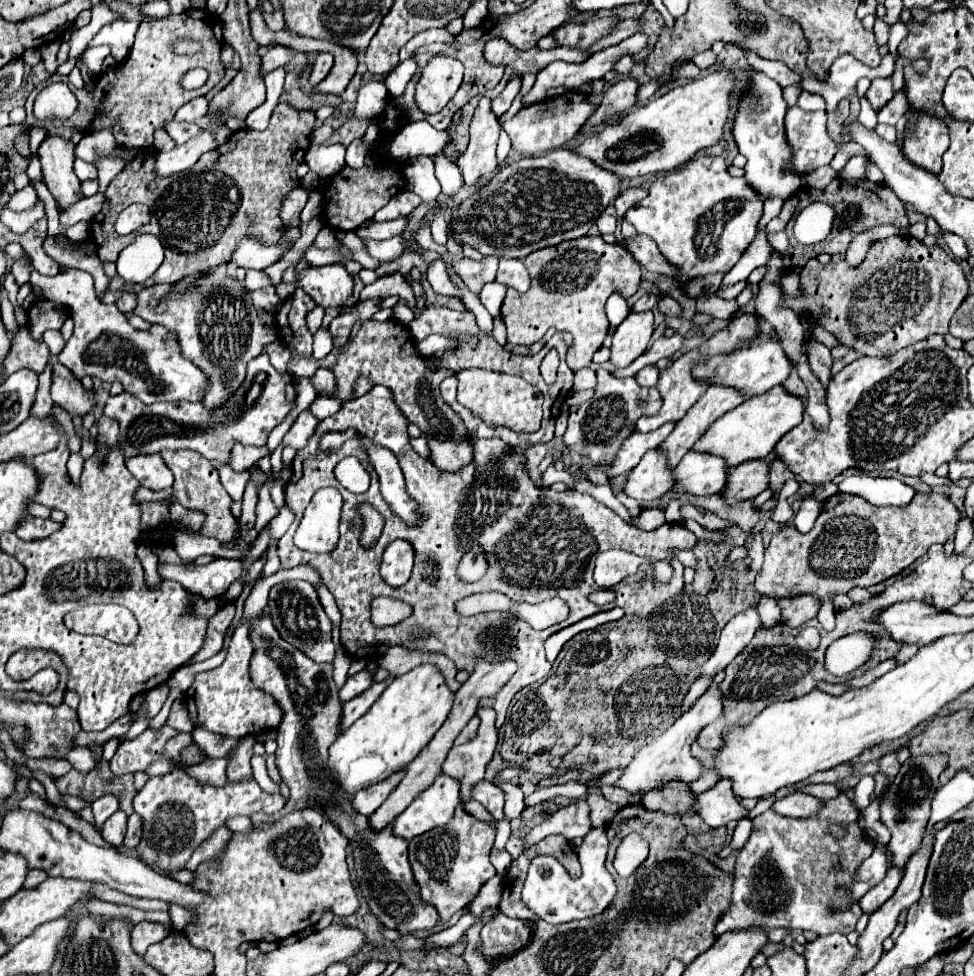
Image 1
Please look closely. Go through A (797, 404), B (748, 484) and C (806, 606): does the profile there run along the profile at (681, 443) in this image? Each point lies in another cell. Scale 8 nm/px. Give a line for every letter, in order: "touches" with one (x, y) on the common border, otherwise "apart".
A: touches (717, 420)
B: apart
C: apart

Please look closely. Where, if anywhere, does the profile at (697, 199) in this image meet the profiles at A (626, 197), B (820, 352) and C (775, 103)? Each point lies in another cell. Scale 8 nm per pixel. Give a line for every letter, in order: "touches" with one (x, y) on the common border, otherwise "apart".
A: touches (636, 203)
B: apart
C: touches (752, 189)

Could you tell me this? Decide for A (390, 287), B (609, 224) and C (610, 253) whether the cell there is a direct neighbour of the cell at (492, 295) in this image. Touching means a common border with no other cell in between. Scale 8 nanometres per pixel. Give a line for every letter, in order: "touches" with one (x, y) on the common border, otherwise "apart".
A: apart
B: apart
C: touches (502, 301)

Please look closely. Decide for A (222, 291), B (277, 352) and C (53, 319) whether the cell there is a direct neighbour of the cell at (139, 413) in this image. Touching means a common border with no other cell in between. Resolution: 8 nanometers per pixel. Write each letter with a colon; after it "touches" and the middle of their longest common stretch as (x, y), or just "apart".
A: touches (243, 380)
B: touches (273, 366)
C: apart

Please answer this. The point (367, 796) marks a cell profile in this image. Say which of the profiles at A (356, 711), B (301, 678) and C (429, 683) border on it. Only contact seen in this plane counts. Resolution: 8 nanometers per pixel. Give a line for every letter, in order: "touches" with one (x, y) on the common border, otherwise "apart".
A: apart
B: touches (358, 810)
C: touches (378, 781)

